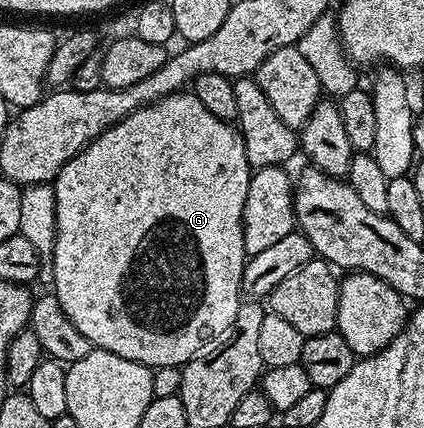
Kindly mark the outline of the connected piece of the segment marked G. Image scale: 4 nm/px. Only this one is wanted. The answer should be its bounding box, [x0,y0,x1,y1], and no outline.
[50,93,253,369]

